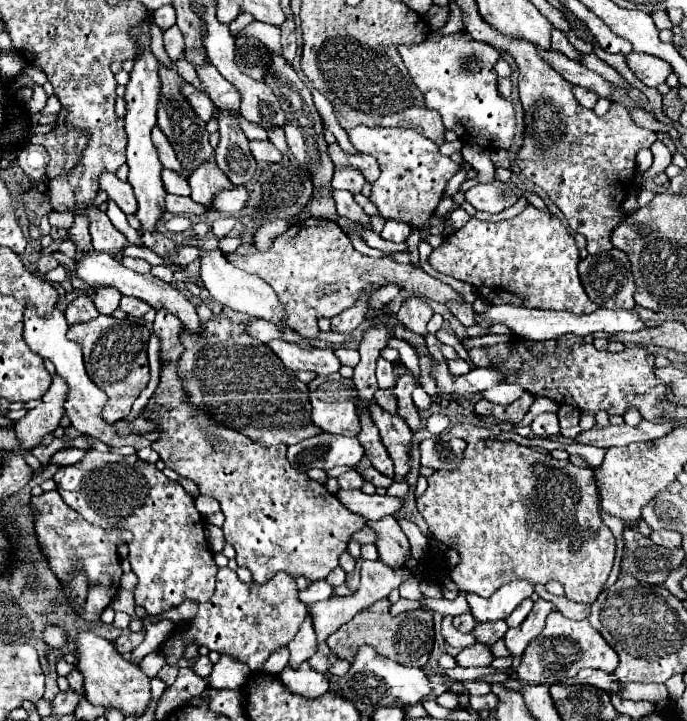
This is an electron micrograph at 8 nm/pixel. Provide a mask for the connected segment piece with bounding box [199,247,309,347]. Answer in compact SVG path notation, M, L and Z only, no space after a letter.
M201 249L201 281L203 285L207 287L207 291L211 293L213 299L217 299L221 305L229 307L229 309L235 309L235 311L241 311L241 313L247 313L247 315L253 315L253 317L263 317L263 319L269 319L273 321L275 325L279 325L283 331L285 331L285 341L291 341L291 343L301 343L303 347L307 347L309 343L303 341L293 329L285 327L285 323L281 321L285 317L285 313L281 313L281 303L277 301L277 295L273 293L273 289L257 275L251 275L243 269L237 269L235 265L231 265L225 255L221 253L221 249Z

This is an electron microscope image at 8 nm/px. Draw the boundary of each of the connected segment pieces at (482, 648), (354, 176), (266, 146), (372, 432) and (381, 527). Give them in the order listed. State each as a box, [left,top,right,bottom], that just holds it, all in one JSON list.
[[455,645,493,667],[333,167,365,193],[251,141,283,163],[357,405,395,477],[367,515,409,565]]

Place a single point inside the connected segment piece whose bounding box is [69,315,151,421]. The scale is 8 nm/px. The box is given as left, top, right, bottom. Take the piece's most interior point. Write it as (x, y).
(115, 350)

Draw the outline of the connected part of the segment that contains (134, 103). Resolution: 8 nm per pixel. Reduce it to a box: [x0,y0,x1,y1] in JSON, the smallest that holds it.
[125,21,165,231]

